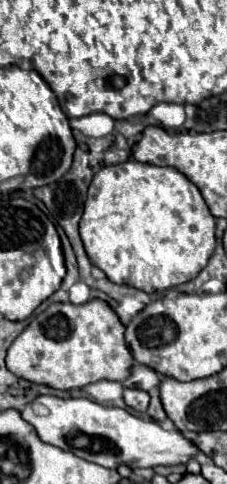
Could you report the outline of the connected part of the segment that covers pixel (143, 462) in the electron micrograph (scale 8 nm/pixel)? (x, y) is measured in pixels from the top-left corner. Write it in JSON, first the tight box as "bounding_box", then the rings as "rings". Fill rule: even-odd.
{"bounding_box":[21,395,199,468],"rings":[[[41,395],[21,410],[21,416],[37,430],[43,442],[75,452],[77,456],[105,468],[117,468],[119,464],[127,464],[133,468],[175,466],[175,464],[187,464],[191,458],[199,456],[199,448],[179,430],[165,430],[161,428],[161,424],[153,420],[143,420],[129,414],[127,410],[115,406],[101,406],[87,398]],[[77,436],[87,438],[87,448],[73,446]]]}

